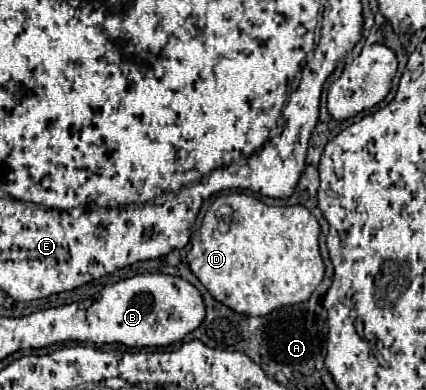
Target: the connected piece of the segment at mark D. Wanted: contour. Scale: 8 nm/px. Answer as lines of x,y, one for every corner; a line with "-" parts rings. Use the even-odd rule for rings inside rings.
230,193
218,197
212,207
206,211
204,221
200,225
198,245
188,251
188,263
192,273
200,279
200,283
208,289
208,293
242,315
268,315
274,309
308,301
318,283
324,277
324,261
320,255
320,225
316,217
304,205
276,205
270,207
256,197
244,193
-
228,205
232,209
224,219
216,217
216,209
-
220,225
228,225
228,231
220,231

